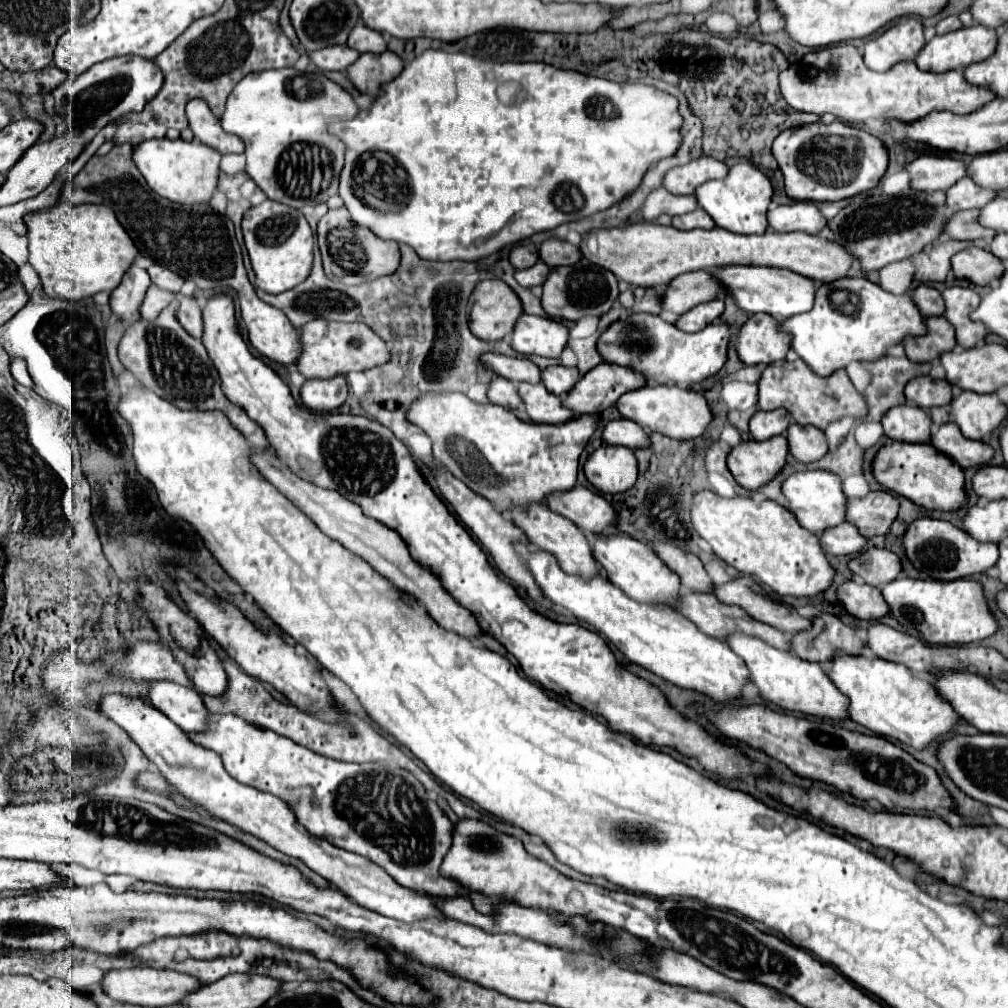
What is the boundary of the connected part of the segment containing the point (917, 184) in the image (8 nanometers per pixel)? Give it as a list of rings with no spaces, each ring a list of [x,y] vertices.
[[[920,156],[918,160],[910,162],[906,170],[912,174],[912,188],[924,192],[948,190],[954,186],[954,182],[970,174],[966,162],[950,156]]]

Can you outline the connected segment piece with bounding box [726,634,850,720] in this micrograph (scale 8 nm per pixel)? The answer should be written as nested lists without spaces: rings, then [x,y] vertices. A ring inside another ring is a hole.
[[[732,634],[728,640],[730,648],[746,662],[750,670],[750,680],[758,686],[764,700],[780,706],[788,712],[800,712],[806,716],[818,716],[828,720],[846,720],[848,714],[848,698],[834,686],[834,682],[824,674],[820,664],[806,662],[790,652],[780,652],[770,644],[746,636],[746,634]]]

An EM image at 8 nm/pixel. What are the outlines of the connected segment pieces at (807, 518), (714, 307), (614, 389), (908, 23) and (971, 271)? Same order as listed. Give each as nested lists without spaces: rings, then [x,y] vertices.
[[[826,470],[796,472],[784,482],[782,492],[788,498],[790,510],[796,514],[798,522],[816,536],[846,522],[846,496],[842,492],[842,480],[836,474],[830,474]]]
[[[720,298],[706,302],[706,304],[698,304],[696,308],[688,310],[686,314],[680,316],[680,320],[676,322],[676,328],[682,332],[700,332],[708,324],[718,320],[722,316],[722,312],[724,312],[724,300],[720,300]]]
[[[602,362],[578,380],[572,392],[566,394],[564,404],[576,414],[596,414],[616,404],[622,394],[646,384],[646,376],[634,368]]]
[[[904,18],[878,38],[866,42],[864,62],[870,70],[888,72],[898,62],[914,60],[926,46],[920,18]]]
[[[966,248],[952,258],[952,272],[956,278],[986,286],[1004,274],[1002,260],[982,248]]]

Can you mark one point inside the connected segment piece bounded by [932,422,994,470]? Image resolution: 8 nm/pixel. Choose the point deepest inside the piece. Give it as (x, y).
(947, 439)

